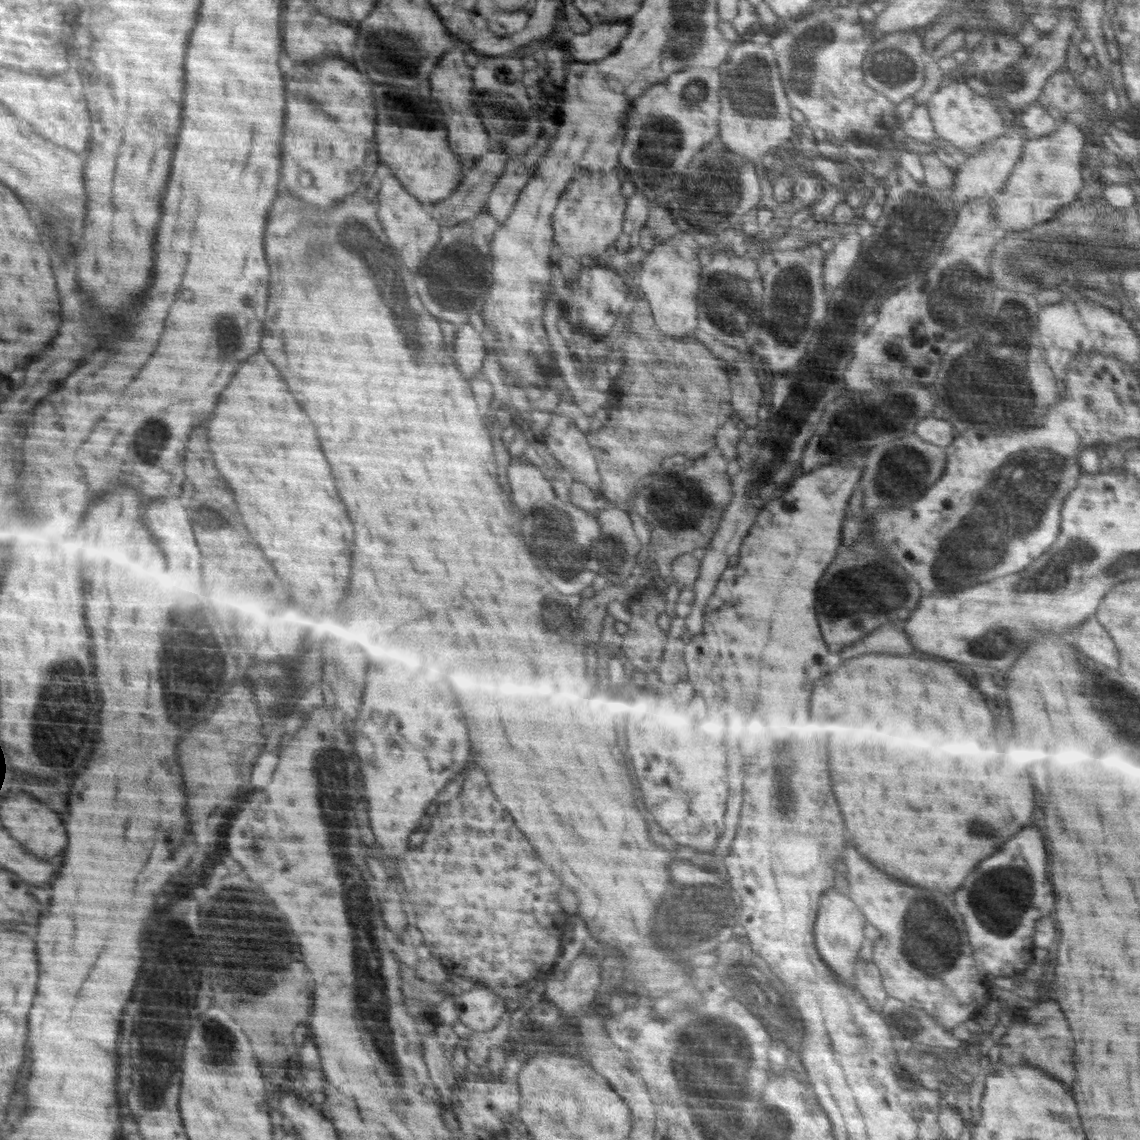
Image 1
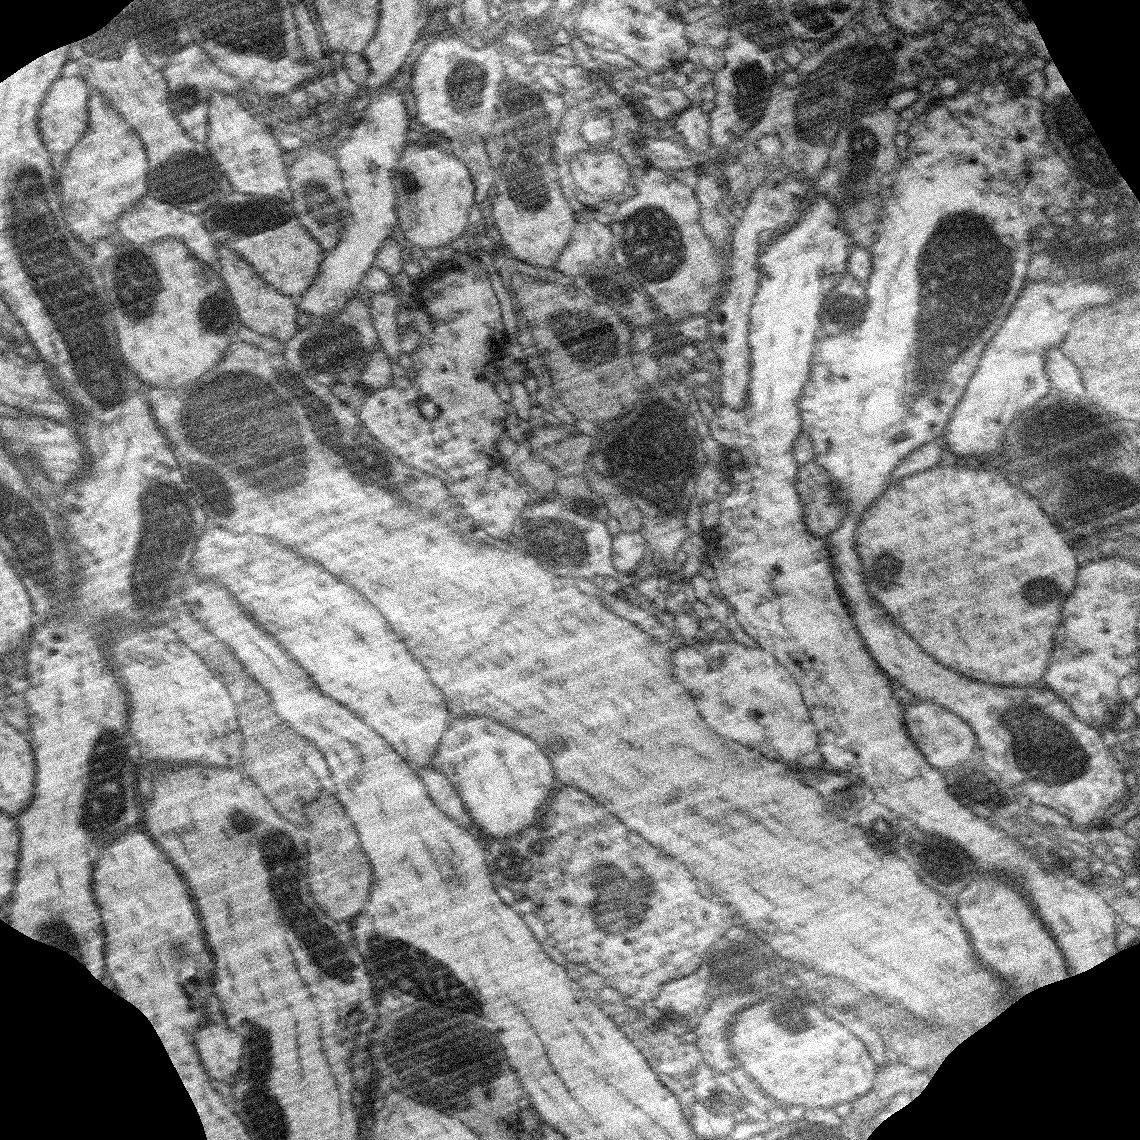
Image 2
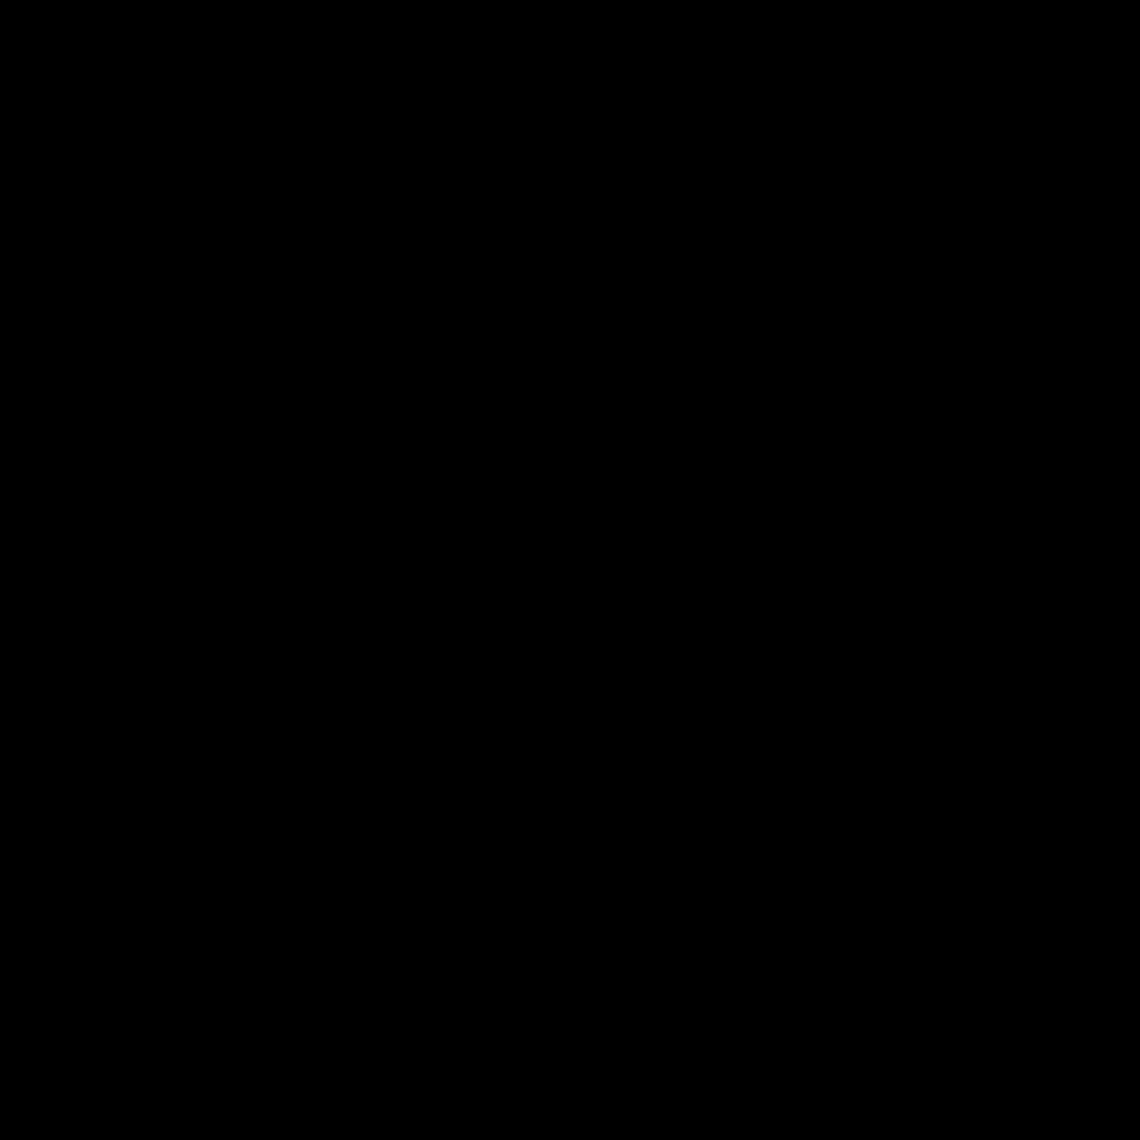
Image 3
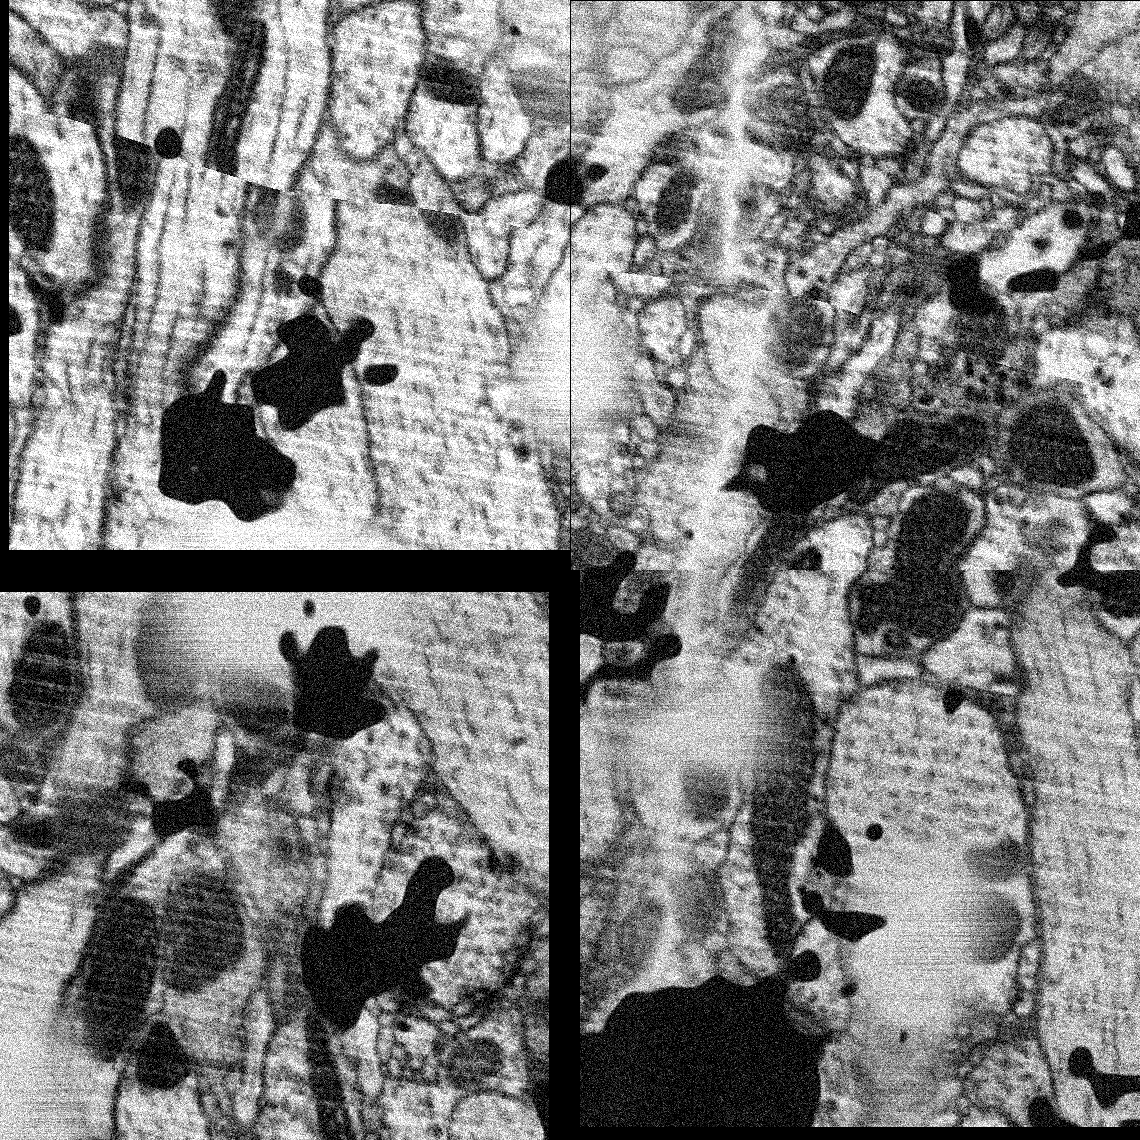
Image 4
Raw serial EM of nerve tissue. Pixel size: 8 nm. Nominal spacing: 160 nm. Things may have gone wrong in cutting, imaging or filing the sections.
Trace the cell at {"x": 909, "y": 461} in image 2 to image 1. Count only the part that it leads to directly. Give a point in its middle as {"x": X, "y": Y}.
{"x": 890, "y": 639}

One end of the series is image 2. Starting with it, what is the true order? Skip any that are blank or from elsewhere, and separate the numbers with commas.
2, 1, 4

